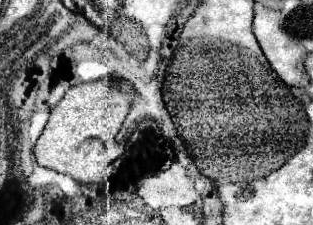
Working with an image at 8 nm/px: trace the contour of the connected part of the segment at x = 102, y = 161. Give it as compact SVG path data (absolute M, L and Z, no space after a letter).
M106 76L106 82L72 86L52 108L44 134L36 142L34 154L38 164L68 174L78 182L102 182L104 168L120 156L116 134L130 112L132 98L134 88L126 80L118 80L114 76Z

